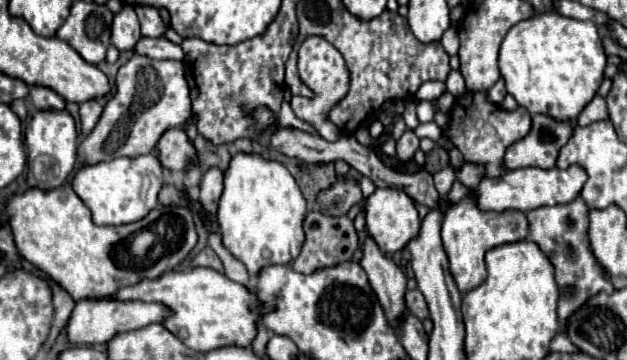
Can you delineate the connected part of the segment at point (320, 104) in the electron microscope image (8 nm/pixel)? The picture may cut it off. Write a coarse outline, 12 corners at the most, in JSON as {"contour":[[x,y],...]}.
{"contour":[[323,37],[299,49],[299,75],[315,97],[291,97],[295,115],[327,141],[327,111],[345,97],[343,55]]}

